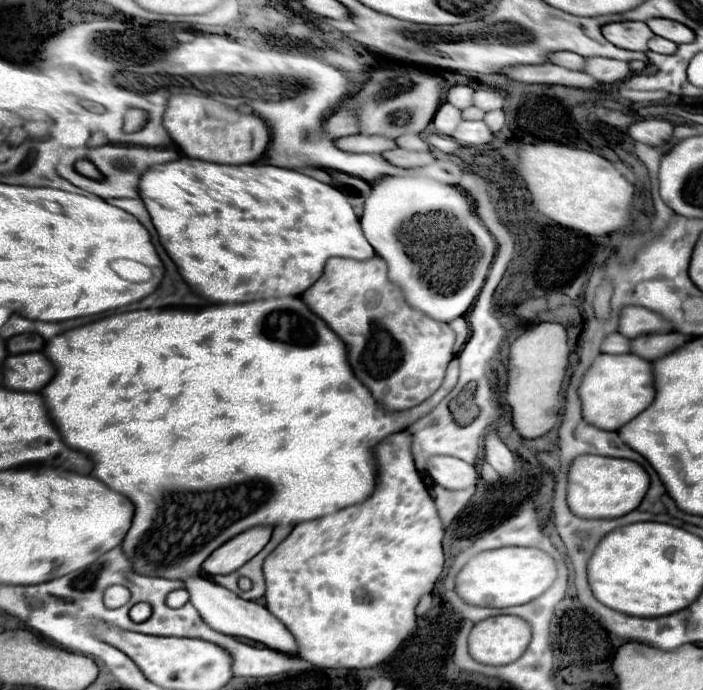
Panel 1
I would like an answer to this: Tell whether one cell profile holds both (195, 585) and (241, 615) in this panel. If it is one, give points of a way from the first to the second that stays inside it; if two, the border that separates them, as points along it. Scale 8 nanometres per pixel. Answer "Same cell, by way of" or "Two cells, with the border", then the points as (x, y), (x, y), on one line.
Same cell, by way of (218, 599)

